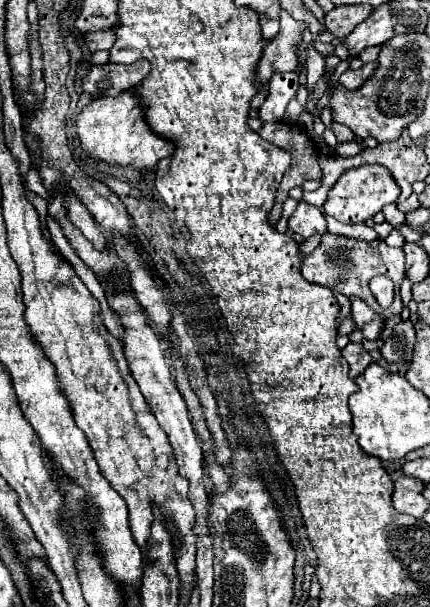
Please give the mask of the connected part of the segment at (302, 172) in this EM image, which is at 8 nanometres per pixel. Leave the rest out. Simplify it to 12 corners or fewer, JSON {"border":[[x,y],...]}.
{"border":[[264,122],[258,134],[288,150],[278,202],[276,224],[288,190],[304,180],[320,180],[318,144],[298,126]]}

